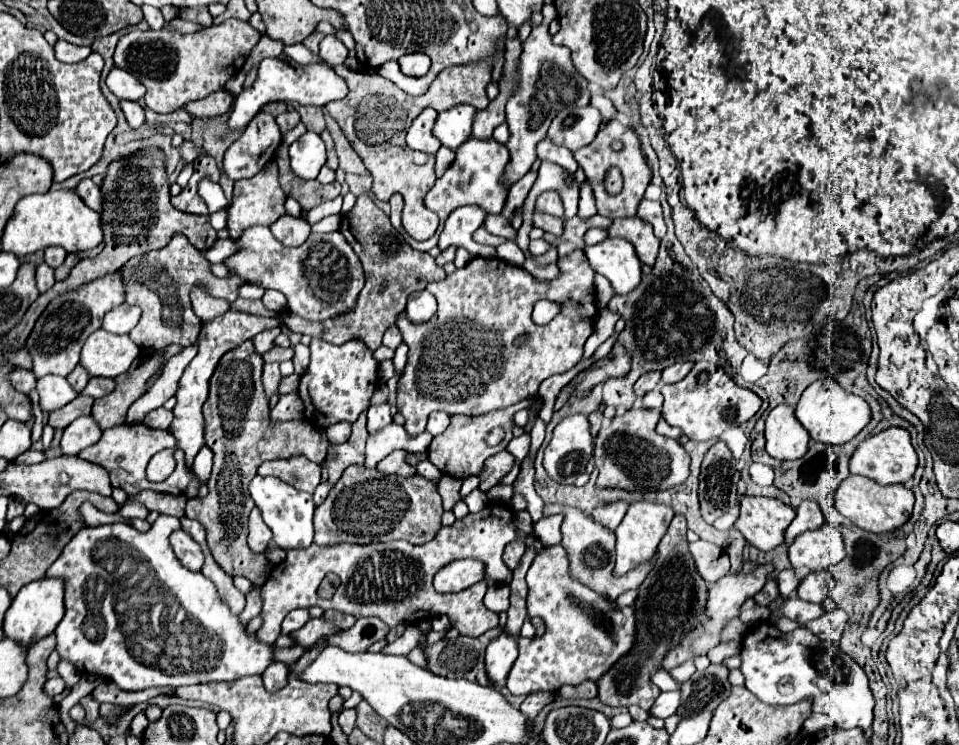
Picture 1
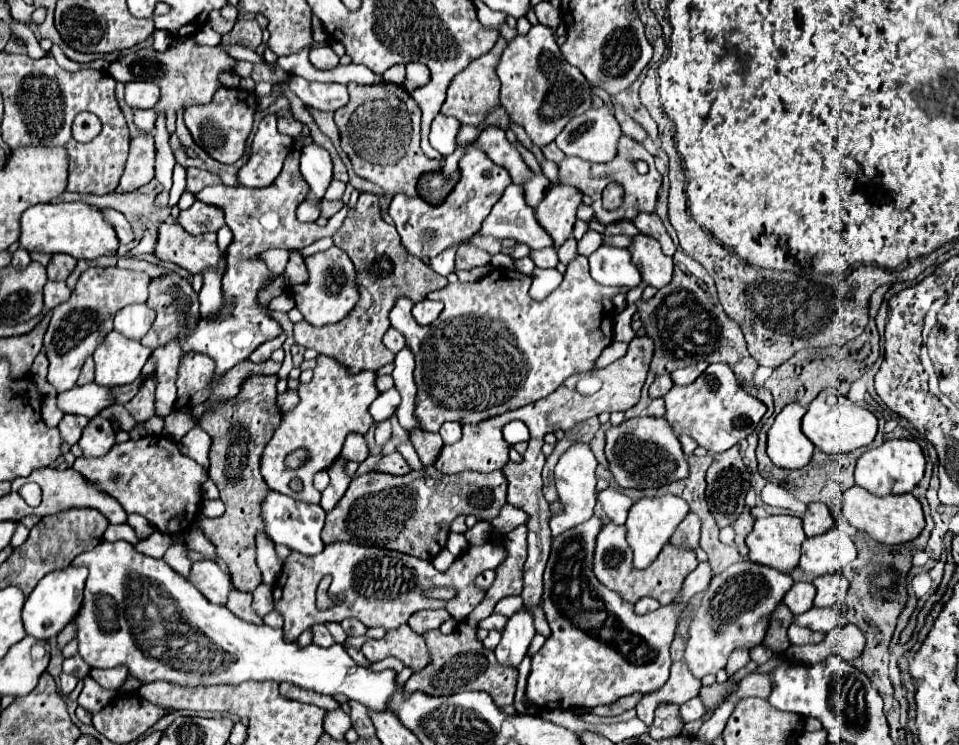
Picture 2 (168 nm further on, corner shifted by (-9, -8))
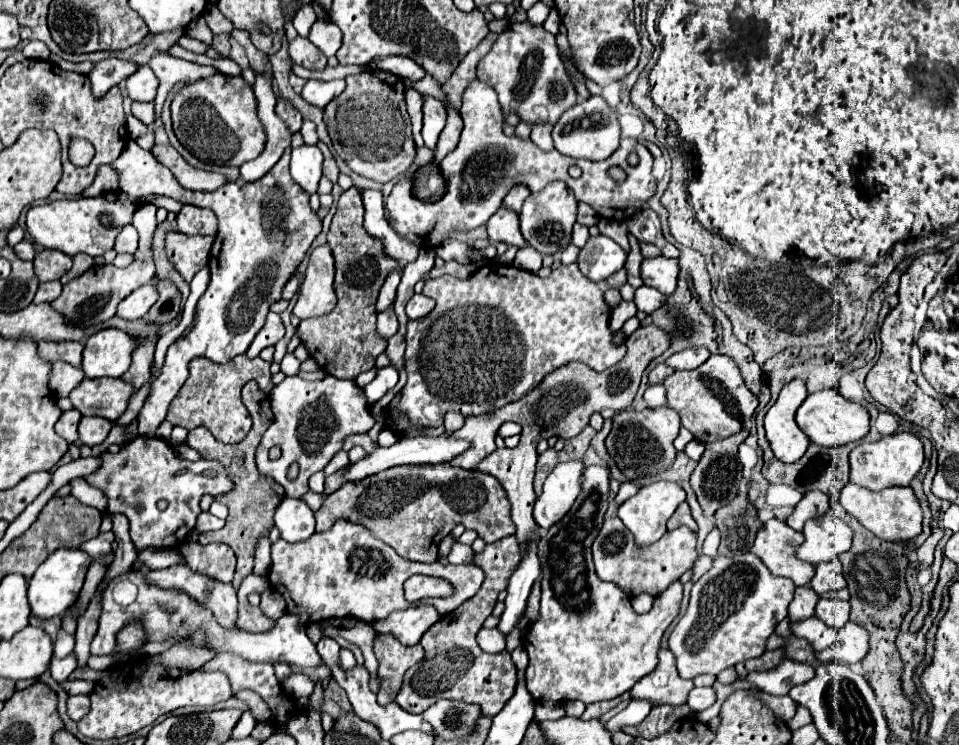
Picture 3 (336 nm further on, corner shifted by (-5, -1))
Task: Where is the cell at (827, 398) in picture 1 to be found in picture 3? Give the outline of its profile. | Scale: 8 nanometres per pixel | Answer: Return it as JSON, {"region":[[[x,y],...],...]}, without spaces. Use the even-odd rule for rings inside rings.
{"region":[[[820,390],[808,394],[796,412],[796,422],[800,430],[818,446],[844,446],[848,442],[858,442],[868,434],[868,410],[856,402],[846,400],[838,390]]]}

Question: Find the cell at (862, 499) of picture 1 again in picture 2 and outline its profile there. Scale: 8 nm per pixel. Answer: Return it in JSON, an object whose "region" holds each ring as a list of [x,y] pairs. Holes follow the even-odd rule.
{"region":[[[854,485],[844,491],[844,517],[848,519],[850,525],[866,531],[872,539],[884,545],[900,545],[900,543],[914,541],[924,529],[924,513],[920,501],[912,493],[878,497]]]}

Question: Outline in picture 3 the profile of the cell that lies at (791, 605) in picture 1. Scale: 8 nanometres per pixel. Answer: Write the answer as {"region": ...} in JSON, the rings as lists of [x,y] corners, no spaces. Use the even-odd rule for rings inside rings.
{"region":[[[820,598],[820,602],[816,604],[816,618],[820,618],[836,630],[840,630],[848,622],[848,614],[850,604],[838,598]]]}

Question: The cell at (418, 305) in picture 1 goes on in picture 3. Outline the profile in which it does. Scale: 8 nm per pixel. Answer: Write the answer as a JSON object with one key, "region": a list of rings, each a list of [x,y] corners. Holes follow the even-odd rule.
{"region":[[[414,294],[406,304],[406,314],[410,320],[418,320],[418,318],[424,318],[432,308],[434,308],[434,300],[430,300],[424,294]]]}

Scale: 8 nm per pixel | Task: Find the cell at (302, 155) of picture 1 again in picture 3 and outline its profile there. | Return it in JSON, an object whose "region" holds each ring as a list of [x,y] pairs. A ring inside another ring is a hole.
{"region":[[[302,144],[292,150],[290,162],[292,178],[308,192],[314,194],[318,190],[318,182],[322,178],[322,152],[318,146]]]}

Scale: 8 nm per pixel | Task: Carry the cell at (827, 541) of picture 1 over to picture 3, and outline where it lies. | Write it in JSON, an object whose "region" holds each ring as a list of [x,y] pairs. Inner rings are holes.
{"region":[[[832,514],[808,520],[802,534],[804,542],[796,548],[796,556],[812,566],[830,562],[852,546],[852,530]]]}

